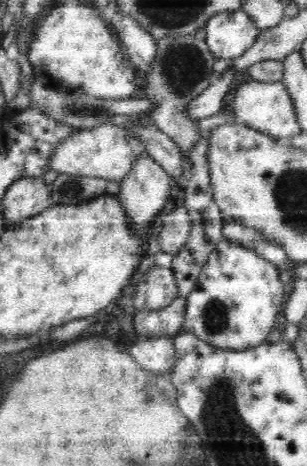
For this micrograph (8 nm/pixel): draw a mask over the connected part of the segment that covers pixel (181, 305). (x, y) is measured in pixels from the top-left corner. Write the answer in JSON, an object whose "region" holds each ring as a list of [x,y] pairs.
{"region":[[[177,296],[165,309],[159,311],[137,311],[132,318],[137,336],[142,338],[174,338],[182,330],[185,316],[185,299]]]}

